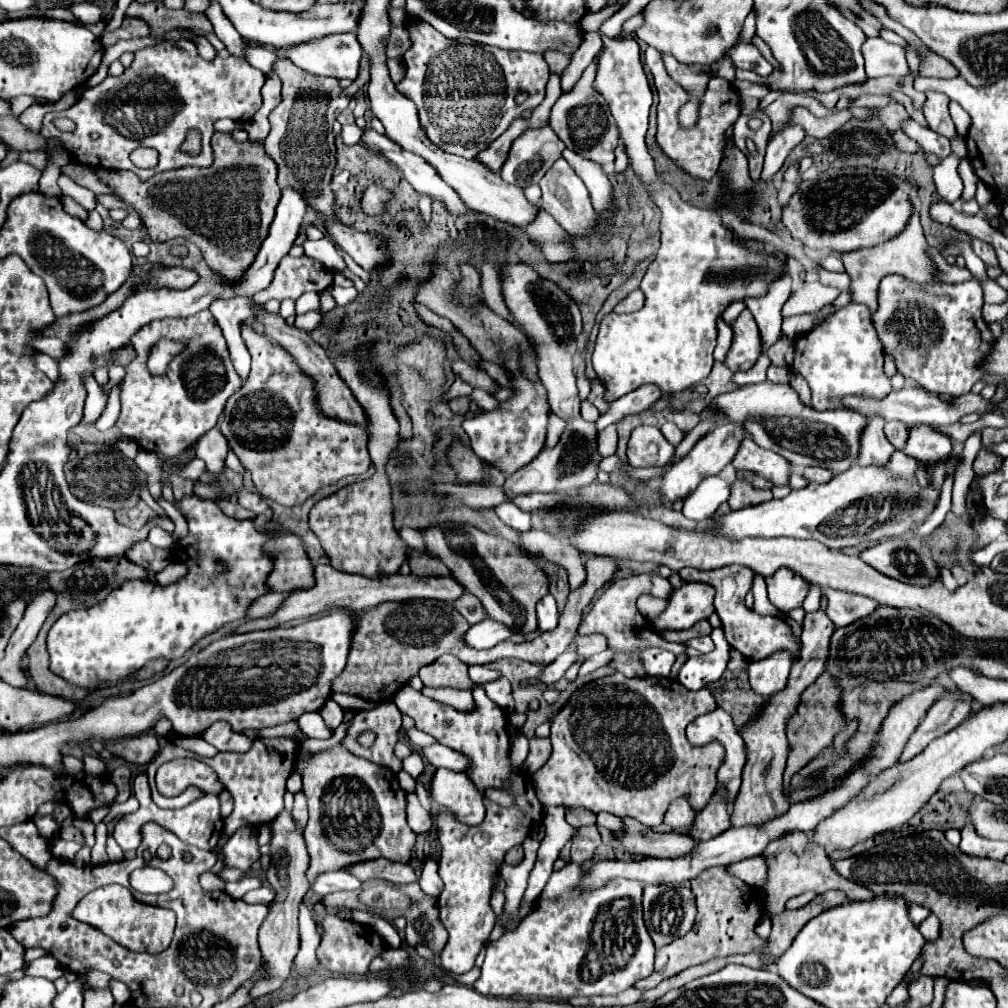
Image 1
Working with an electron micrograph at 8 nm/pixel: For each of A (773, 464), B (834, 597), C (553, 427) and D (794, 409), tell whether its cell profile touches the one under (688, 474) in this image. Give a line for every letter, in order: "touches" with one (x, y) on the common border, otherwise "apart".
A: touches (738, 449)
B: apart
C: apart
D: touches (737, 423)

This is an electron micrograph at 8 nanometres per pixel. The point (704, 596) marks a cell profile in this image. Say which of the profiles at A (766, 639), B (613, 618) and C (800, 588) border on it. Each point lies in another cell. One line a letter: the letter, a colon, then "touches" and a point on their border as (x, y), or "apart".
A: touches (708, 584)
B: touches (652, 627)
C: apart

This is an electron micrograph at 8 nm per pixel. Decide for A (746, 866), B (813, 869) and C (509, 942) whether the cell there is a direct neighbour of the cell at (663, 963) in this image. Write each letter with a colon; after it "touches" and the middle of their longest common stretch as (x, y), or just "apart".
A: touches (740, 879)
B: touches (762, 900)
C: touches (651, 972)

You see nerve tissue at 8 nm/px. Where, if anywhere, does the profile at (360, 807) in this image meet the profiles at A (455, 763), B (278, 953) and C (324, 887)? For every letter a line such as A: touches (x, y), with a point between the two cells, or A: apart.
A: apart
B: touches (308, 856)
C: touches (325, 872)

